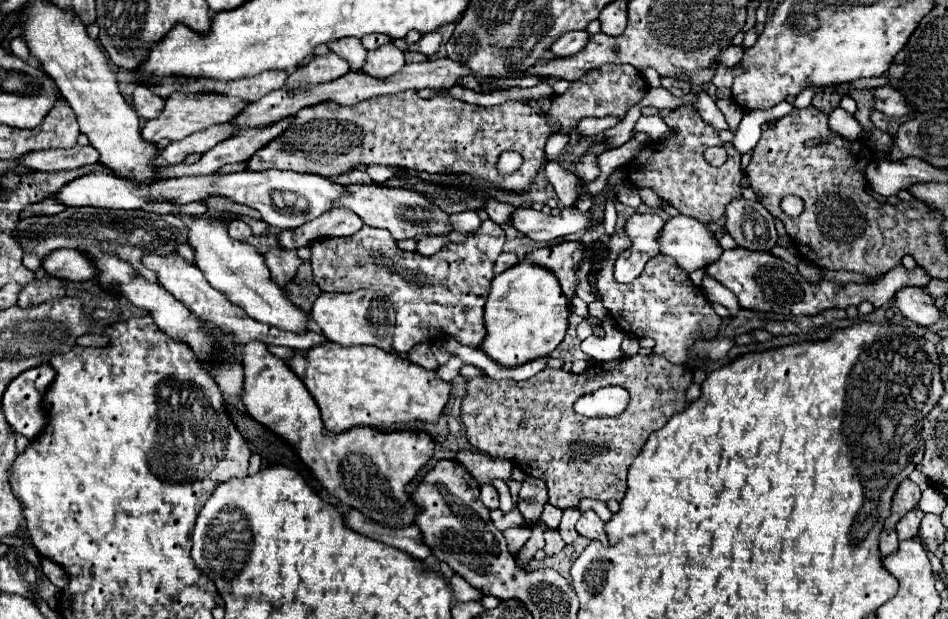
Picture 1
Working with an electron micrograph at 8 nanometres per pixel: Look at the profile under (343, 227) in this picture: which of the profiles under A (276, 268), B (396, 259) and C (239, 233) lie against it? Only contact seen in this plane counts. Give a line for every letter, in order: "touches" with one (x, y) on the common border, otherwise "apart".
A: touches (286, 249)
B: touches (332, 236)
C: apart

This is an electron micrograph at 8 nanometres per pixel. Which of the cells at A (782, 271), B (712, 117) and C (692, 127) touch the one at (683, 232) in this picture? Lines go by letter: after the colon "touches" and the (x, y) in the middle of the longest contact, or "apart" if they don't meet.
A: touches (715, 260)
B: apart
C: touches (694, 218)

